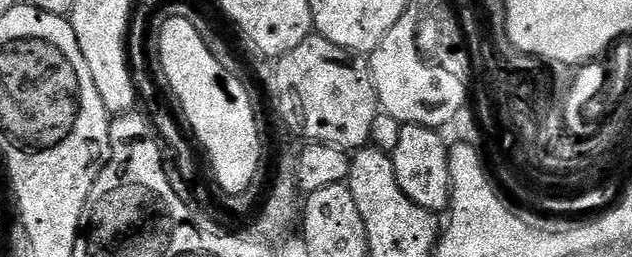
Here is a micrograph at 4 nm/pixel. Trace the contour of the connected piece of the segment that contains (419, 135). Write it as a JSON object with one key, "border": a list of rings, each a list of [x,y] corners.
{"border":[[[407,123],[399,133],[399,145],[391,152],[395,165],[395,181],[415,205],[434,213],[448,212],[453,198],[451,165],[449,164],[450,144],[445,143],[440,130]]]}

